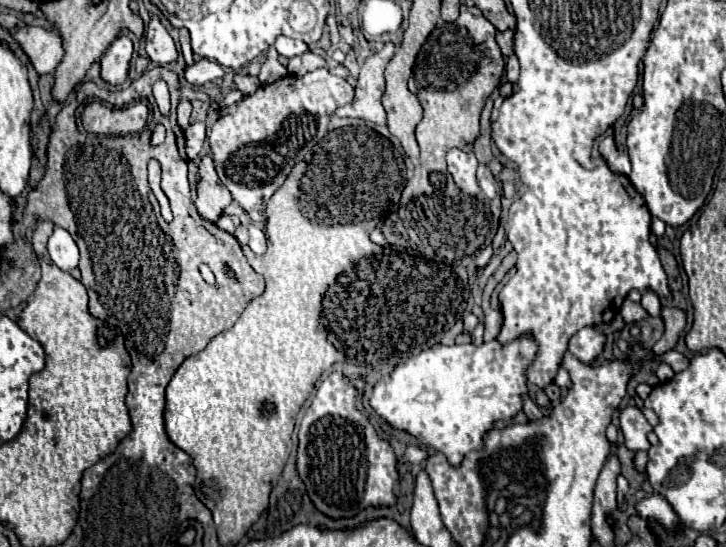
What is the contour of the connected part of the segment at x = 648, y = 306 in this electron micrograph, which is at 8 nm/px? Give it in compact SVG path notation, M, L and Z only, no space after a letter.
M646 291L642 295L642 307L652 315L652 317L662 317L660 315L660 299L652 293L652 291Z

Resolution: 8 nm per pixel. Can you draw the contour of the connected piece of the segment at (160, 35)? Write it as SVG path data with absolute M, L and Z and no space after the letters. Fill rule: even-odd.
M158 15L152 17L148 29L146 29L146 53L150 57L150 61L154 61L156 65L170 65L178 59L178 51L176 45L172 41L172 37L168 35L168 31L164 29L164 25L160 23Z

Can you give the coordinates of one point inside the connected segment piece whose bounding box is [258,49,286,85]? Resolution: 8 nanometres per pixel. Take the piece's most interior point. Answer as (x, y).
(271, 70)

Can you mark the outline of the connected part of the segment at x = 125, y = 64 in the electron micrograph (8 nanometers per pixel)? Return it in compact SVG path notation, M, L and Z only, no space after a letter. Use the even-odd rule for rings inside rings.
M126 35L114 39L114 43L106 49L100 61L102 81L106 81L110 87L122 85L128 77L130 59L132 59L132 41Z

